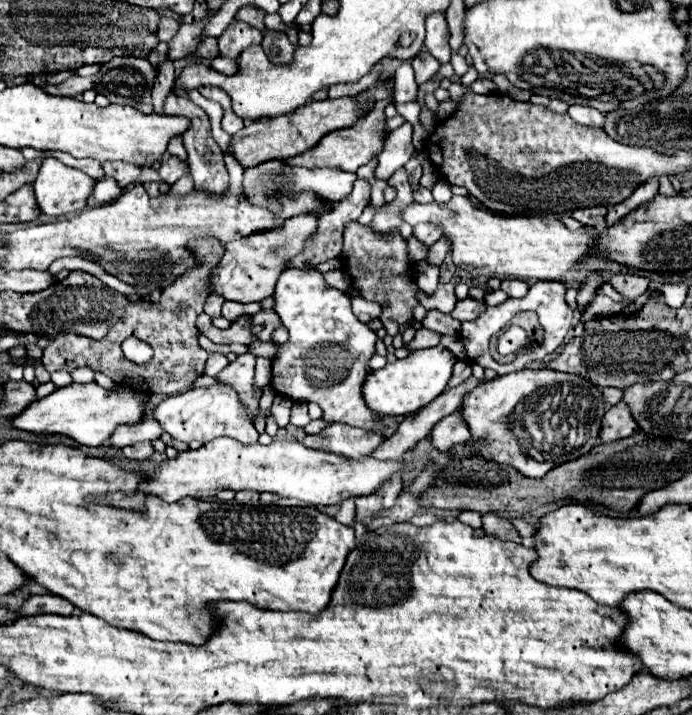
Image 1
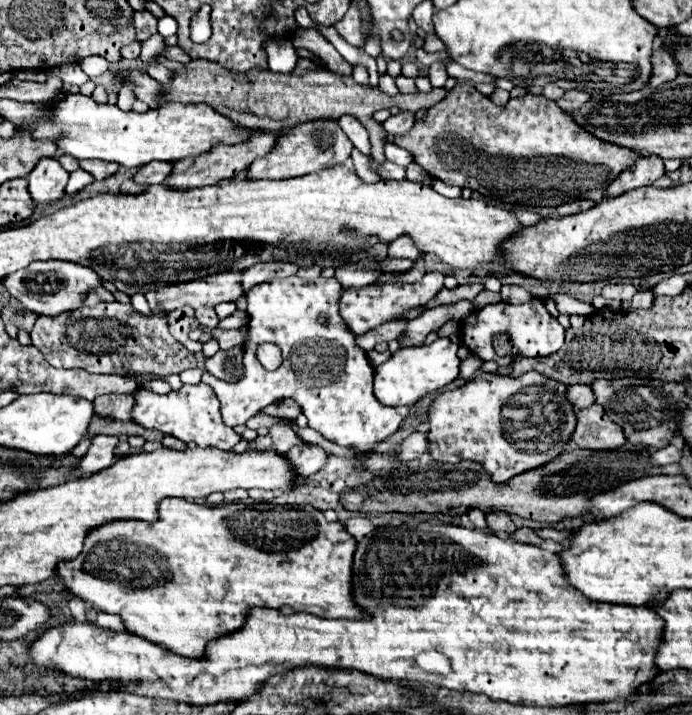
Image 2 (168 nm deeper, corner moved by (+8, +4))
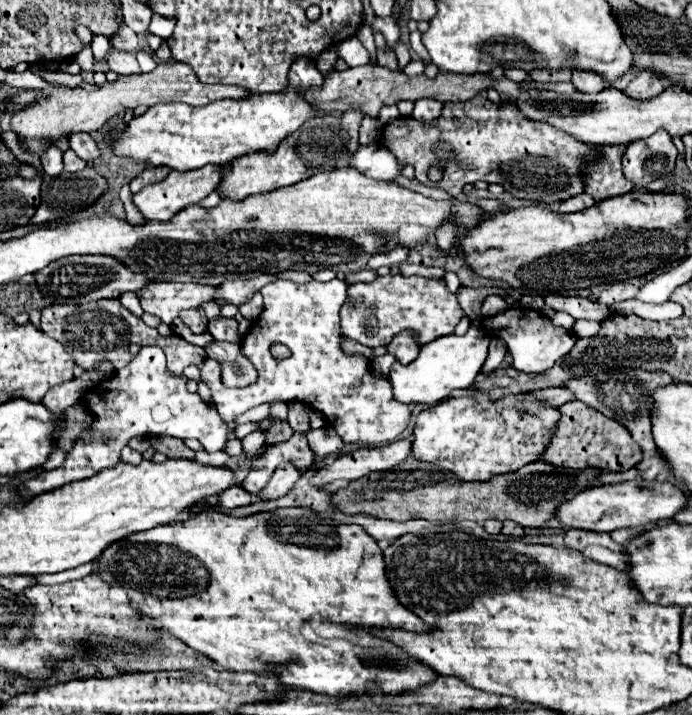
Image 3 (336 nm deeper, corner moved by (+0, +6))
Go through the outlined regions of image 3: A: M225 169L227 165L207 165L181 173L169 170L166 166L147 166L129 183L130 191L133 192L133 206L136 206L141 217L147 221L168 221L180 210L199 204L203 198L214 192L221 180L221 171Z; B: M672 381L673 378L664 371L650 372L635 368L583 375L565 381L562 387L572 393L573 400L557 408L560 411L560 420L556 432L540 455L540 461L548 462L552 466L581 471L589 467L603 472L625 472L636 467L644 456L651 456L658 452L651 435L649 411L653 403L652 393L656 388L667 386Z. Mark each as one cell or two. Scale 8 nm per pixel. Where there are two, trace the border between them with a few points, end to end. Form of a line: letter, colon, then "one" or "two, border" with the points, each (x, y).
A: two, border (171, 170), (163, 180), (145, 185), (133, 194)
B: two, border (573, 399), (584, 401), (607, 417), (615, 419), (631, 435), (631, 438), (644, 455)

